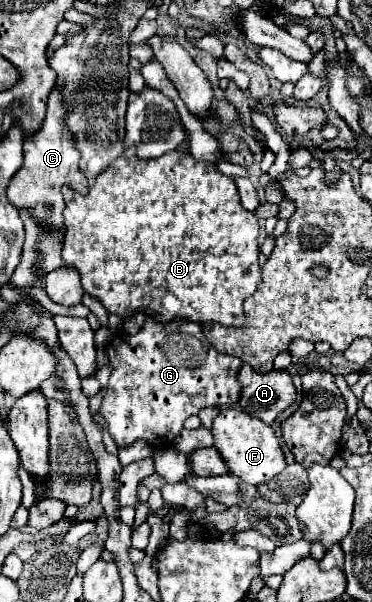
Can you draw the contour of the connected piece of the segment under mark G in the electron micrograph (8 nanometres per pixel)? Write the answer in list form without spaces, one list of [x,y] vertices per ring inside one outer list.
[[[147,317],[137,335],[115,335],[107,343],[105,351],[113,373],[105,387],[107,393],[99,413],[103,415],[117,447],[129,447],[135,441],[145,441],[153,447],[171,447],[173,439],[181,435],[187,417],[197,415],[205,407],[219,407],[239,401],[241,383],[237,383],[237,371],[241,367],[241,359],[217,353],[215,347],[207,343],[199,323],[175,319],[173,323],[163,325],[157,319]]]

